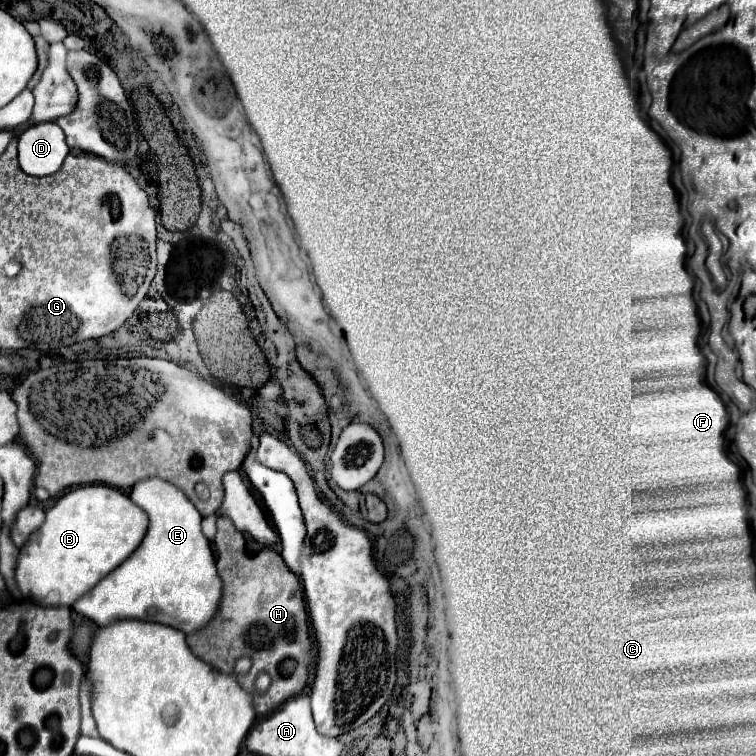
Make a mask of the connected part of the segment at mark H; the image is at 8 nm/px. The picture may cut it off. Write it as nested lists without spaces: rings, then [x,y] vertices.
[[[221,515],[217,519],[217,571],[223,579],[223,597],[217,615],[201,631],[187,635],[187,645],[193,655],[209,663],[221,673],[231,675],[233,663],[239,657],[249,657],[253,667],[247,675],[239,675],[237,683],[253,695],[255,677],[265,671],[271,675],[271,687],[265,695],[253,697],[253,707],[259,717],[269,715],[293,695],[299,695],[307,681],[309,669],[315,663],[313,641],[309,631],[309,617],[305,607],[305,595],[299,577],[283,563],[275,549],[263,547],[251,557],[247,541],[241,531]]]

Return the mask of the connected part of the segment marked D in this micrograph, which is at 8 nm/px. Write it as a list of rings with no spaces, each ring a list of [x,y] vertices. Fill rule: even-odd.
[[[29,127],[19,137],[19,165],[33,177],[59,171],[69,147],[61,127]]]

